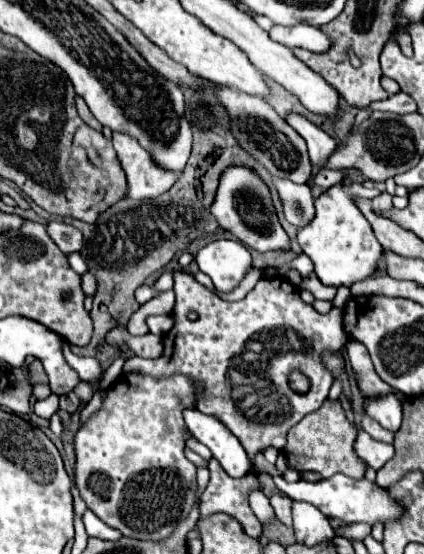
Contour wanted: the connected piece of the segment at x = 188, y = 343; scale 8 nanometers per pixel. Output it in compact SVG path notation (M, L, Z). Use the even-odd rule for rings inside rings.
M173 272L175 274L175 326L169 332L173 336L173 350L167 354L167 350L155 358L145 360L139 356L131 356L125 366L123 374L127 372L143 372L151 376L169 376L169 374L187 374L195 380L205 382L205 394L197 402L197 410L209 416L215 416L219 422L223 422L229 432L233 432L243 448L247 450L249 458L253 458L257 452L261 452L267 446L275 446L281 450L285 446L285 436L289 428L293 428L301 418L321 408L321 404L327 400L329 388L333 384L333 374L323 364L323 352L337 352L345 342L347 336L343 332L343 310L331 308L329 314L319 314L313 310L311 304L305 304L299 296L299 290L285 280L283 276L271 276L261 278L255 288L239 302L223 302L215 292L201 286L191 274L185 272ZM195 310L199 314L199 320L191 322L187 320L187 314ZM299 370L311 380L311 390L307 394L295 394L289 384L287 376Z

